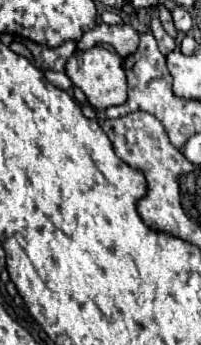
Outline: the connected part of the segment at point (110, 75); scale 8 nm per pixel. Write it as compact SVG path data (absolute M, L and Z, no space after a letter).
M91 47L87 49L87 69L83 69L83 51L75 51L67 63L65 63L65 73L73 81L75 87L79 87L85 95L87 101L95 109L107 109L111 105L121 105L127 101L127 83L125 83L125 73L121 65L121 57L105 47Z

